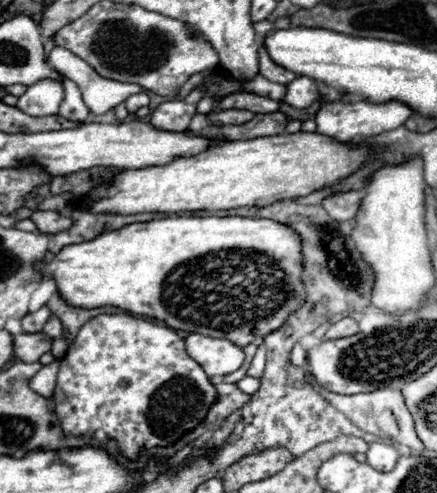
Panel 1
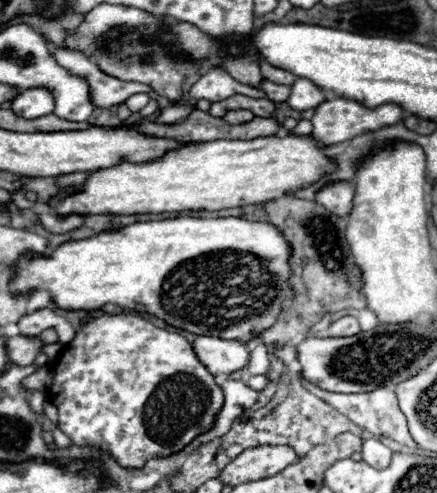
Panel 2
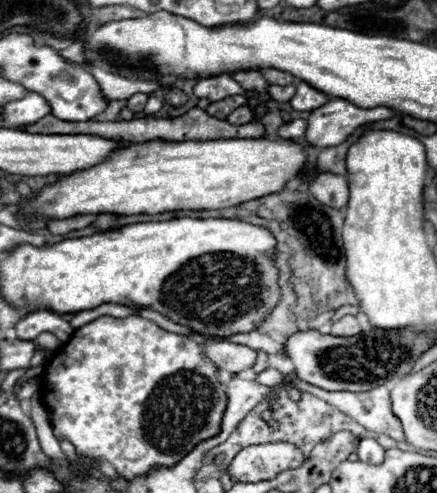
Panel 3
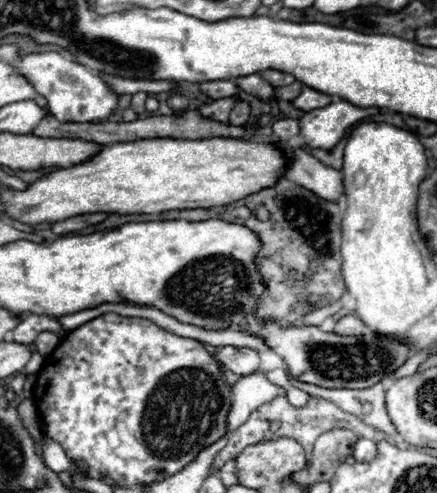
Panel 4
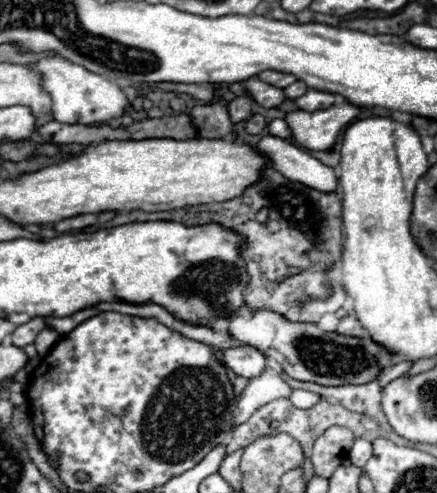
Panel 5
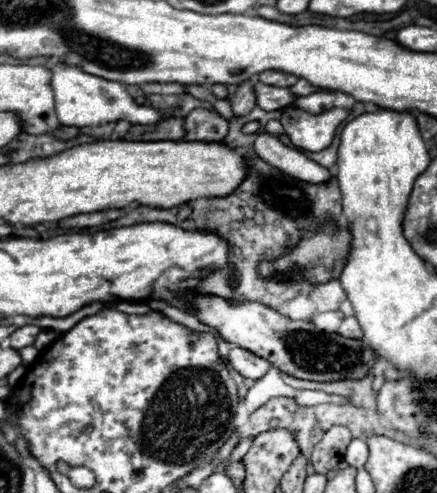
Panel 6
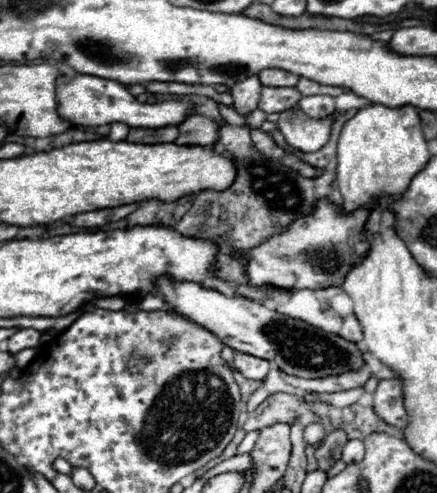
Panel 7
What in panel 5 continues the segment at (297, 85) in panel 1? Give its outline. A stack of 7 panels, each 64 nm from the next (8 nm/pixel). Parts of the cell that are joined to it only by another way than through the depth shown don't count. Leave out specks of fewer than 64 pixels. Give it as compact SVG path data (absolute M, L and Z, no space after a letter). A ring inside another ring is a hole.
M308 90L304 96L300 96L296 100L296 106L300 110L306 110L306 112L314 112L314 110L320 110L320 108L328 108L332 104L334 104L334 94L320 92L320 90Z

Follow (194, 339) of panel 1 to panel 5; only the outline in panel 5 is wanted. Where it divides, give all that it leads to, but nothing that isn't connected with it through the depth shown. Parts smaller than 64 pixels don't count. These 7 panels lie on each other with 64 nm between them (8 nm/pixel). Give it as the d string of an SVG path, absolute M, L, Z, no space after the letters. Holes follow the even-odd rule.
M252 346L228 348L222 352L222 360L232 372L236 372L238 376L244 376L244 378L260 376L266 366L264 354Z

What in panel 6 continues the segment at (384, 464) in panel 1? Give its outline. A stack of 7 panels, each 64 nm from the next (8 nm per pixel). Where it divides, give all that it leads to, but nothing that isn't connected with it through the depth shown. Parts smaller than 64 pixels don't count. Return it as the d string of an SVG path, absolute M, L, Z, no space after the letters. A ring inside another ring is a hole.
M352 440L350 446L348 446L348 450L346 450L344 460L346 460L350 466L358 468L358 470L364 468L364 464L366 464L366 460L368 460L368 444L366 444L364 440Z

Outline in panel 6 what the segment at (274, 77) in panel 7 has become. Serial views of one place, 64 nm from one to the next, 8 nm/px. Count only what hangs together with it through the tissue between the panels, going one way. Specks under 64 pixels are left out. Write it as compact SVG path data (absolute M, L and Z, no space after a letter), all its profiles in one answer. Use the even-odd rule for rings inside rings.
M266 70L262 74L256 76L260 82L264 84L270 84L270 86L282 86L282 88L288 88L292 84L296 84L296 76L292 74L286 74L286 72L278 72L278 70Z

